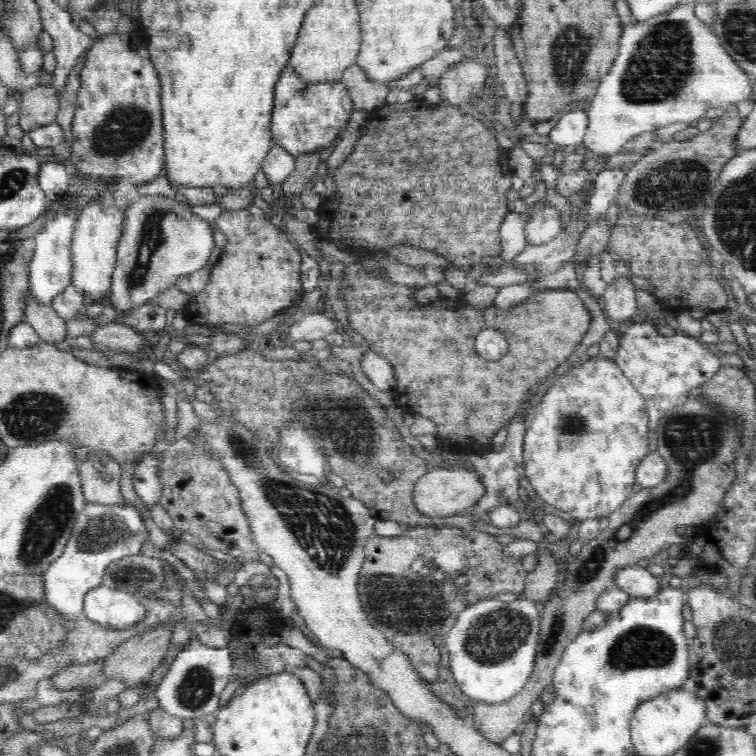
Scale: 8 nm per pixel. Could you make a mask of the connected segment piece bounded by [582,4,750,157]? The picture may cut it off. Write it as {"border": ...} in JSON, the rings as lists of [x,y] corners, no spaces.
{"border":[[[678,4],[670,11],[648,18],[648,20],[624,26],[621,39],[619,40],[619,55],[615,58],[615,62],[612,64],[612,68],[610,68],[608,74],[602,78],[600,86],[586,110],[588,122],[582,144],[591,157],[607,157],[620,152],[621,148],[631,138],[642,134],[642,132],[657,130],[677,121],[686,122],[690,125],[694,120],[698,121],[700,118],[705,118],[706,112],[708,112],[710,108],[722,110],[724,107],[734,103],[746,103],[746,98],[750,98],[750,80],[748,80],[748,74],[744,73],[744,70],[736,65],[736,61],[733,57],[722,48],[714,32],[710,30],[702,20],[696,17],[695,12],[692,12],[692,6],[690,6],[690,4]]]}

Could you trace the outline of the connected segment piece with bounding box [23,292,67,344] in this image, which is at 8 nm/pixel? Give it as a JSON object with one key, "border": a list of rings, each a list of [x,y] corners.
{"border":[[[30,292],[27,294],[26,301],[23,308],[23,321],[34,328],[42,341],[53,344],[56,341],[67,340],[66,321],[54,310],[52,305],[40,305]]]}

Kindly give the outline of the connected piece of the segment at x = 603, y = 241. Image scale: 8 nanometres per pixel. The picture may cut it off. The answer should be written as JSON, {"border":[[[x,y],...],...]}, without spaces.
{"border":[[[606,217],[604,221],[588,224],[579,238],[577,253],[572,260],[581,266],[582,260],[586,261],[588,257],[601,253],[610,242],[610,234],[615,228],[610,229],[610,223],[606,221]]]}

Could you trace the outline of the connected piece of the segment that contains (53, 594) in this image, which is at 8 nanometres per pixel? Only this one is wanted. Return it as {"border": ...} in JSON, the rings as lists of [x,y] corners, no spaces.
{"border":[[[88,502],[77,516],[64,553],[43,574],[47,605],[55,608],[55,612],[63,613],[67,620],[78,618],[83,612],[84,595],[102,585],[102,577],[108,565],[124,556],[140,554],[146,538],[148,530],[136,508]]]}

